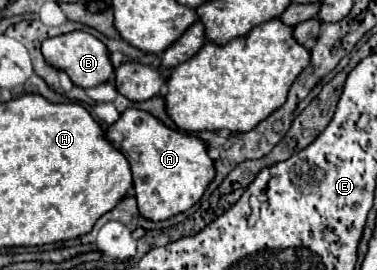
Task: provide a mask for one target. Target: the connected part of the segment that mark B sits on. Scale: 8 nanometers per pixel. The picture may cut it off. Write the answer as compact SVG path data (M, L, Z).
M75 30L75 32L69 32L69 34L47 38L41 46L41 52L51 66L65 70L69 74L69 78L73 80L73 84L81 86L81 88L99 86L99 84L107 82L115 72L107 46L99 38L95 38L93 34L89 34L85 30Z

